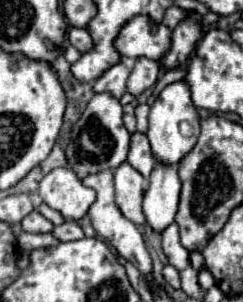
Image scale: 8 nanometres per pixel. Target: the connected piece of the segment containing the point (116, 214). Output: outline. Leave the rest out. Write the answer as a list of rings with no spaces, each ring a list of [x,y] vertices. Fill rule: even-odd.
[[[106,171],[106,173],[96,173],[94,177],[86,177],[82,181],[86,187],[94,189],[96,191],[96,201],[94,205],[90,207],[88,211],[88,217],[90,217],[90,223],[92,227],[96,229],[96,233],[110,245],[118,251],[118,255],[126,257],[130,263],[134,263],[140,273],[146,273],[150,277],[150,271],[152,271],[152,263],[150,263],[150,257],[148,257],[148,251],[144,247],[144,239],[142,239],[142,233],[136,229],[136,225],[132,221],[128,221],[122,211],[116,207],[114,203],[114,173],[112,171]]]

